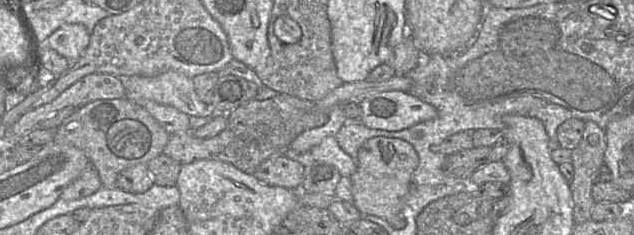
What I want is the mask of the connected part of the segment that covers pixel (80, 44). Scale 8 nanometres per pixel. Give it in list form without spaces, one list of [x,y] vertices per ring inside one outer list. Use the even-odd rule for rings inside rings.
[[[66,24],[55,30],[46,40],[49,48],[55,50],[69,62],[76,62],[85,52],[90,34],[81,24]]]

